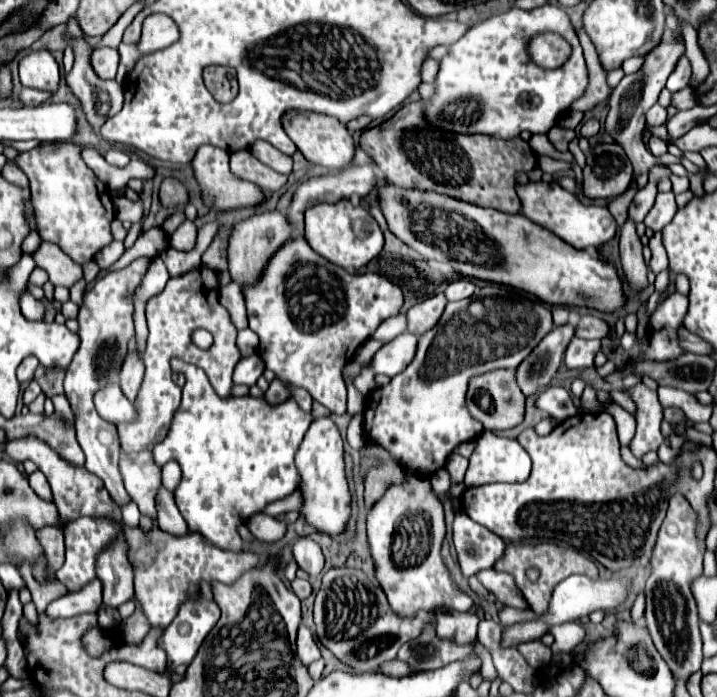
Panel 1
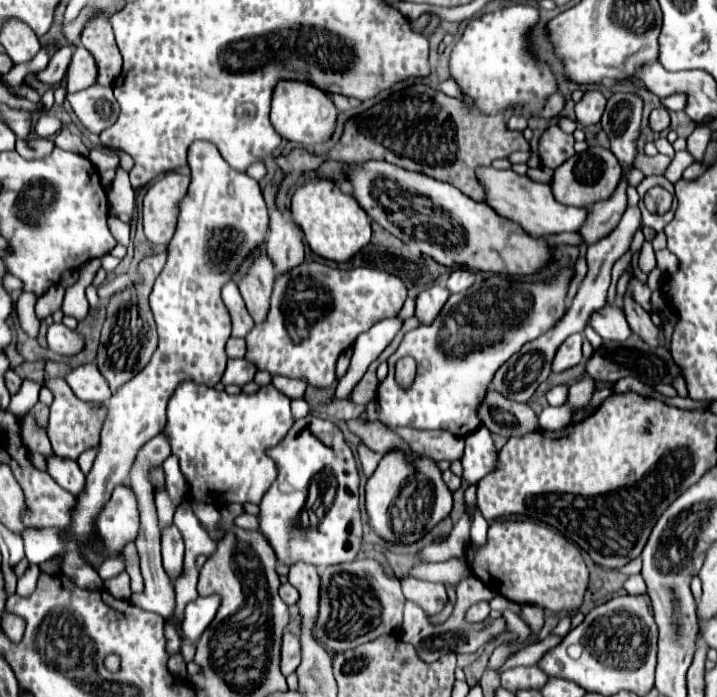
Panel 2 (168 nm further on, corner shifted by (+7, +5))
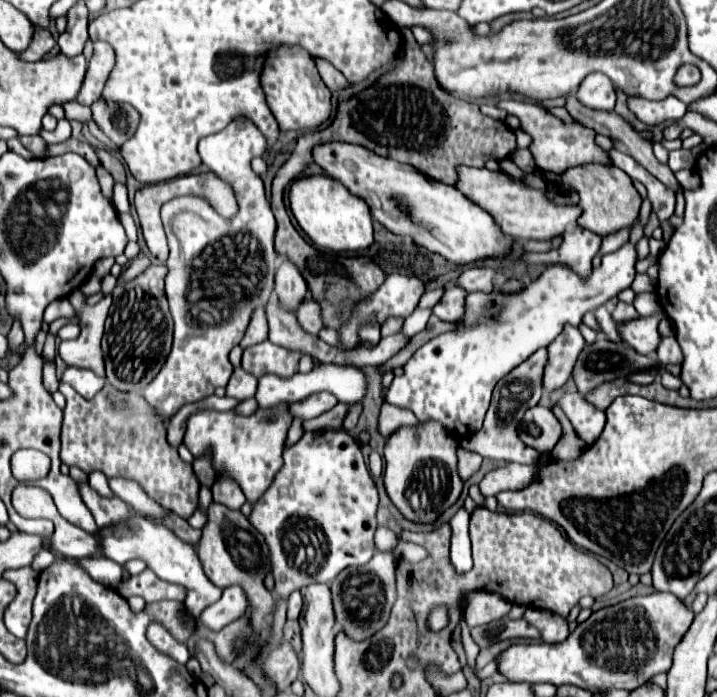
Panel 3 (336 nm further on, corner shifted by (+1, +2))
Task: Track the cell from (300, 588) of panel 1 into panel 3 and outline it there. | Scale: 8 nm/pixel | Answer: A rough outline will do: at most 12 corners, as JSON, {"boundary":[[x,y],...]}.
{"boundary":[[300,592],[288,598],[288,618],[296,620],[302,612]]}

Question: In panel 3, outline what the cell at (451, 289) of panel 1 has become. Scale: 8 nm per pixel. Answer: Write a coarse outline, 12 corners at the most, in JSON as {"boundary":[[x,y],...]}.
{"boundary":[[468,268],[460,274],[466,292],[492,292],[494,268]]}

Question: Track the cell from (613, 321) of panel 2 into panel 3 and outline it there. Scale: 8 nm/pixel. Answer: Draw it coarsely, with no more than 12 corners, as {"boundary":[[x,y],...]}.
{"boundary":[[664,312],[618,324],[622,340],[640,354],[660,346]]}

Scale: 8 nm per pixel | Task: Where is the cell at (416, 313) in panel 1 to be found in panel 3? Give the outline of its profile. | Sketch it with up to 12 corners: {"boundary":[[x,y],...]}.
{"boundary":[[450,288],[432,308],[444,322],[464,316],[464,288]]}

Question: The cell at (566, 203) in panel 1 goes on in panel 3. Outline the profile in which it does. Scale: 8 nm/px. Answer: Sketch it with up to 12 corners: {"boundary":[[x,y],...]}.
{"boundary":[[456,168],[456,188],[514,240],[552,240],[580,206],[558,206],[504,172]]}

